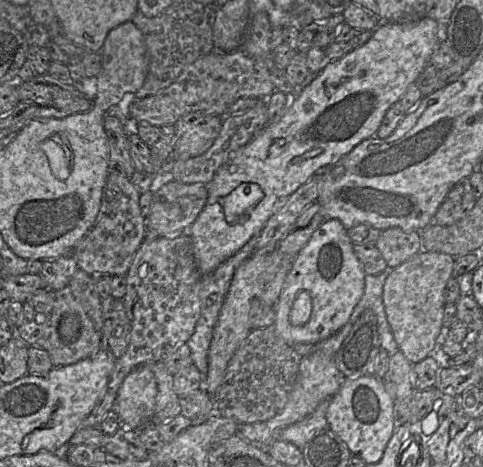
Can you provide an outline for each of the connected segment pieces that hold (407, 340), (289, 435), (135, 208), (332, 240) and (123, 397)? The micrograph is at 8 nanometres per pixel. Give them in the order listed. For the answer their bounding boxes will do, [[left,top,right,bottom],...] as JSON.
[[383,250,455,364],[280,399,330,449],[74,169,145,276],[273,219,366,347],[114,368,157,430]]

